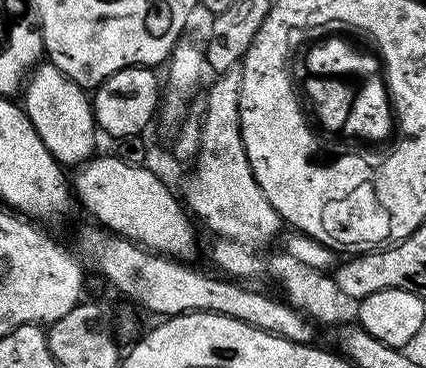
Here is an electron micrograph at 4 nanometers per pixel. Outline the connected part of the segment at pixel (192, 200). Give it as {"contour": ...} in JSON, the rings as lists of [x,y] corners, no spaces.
{"contour":[[[236,67],[222,72],[214,80],[217,81],[203,99],[201,141],[192,161],[193,173],[189,176],[185,196],[183,192],[183,200],[188,211],[198,221],[201,219],[214,232],[214,237],[242,244],[244,248],[262,250],[277,235],[282,235],[283,221],[275,206],[267,202],[267,194],[259,190],[251,162],[247,162],[247,150],[243,150],[239,126],[241,69]]]}

